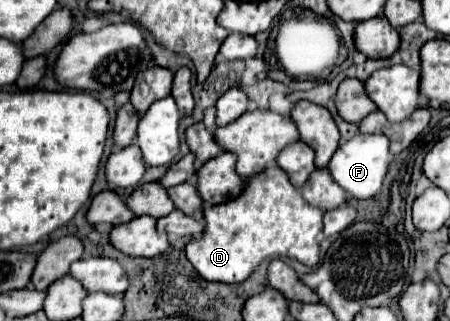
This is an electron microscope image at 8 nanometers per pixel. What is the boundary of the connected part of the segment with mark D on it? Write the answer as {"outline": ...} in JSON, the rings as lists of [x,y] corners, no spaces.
{"outline":[[[267,167],[259,177],[247,181],[241,197],[205,211],[205,233],[201,239],[189,241],[185,253],[203,279],[219,283],[243,283],[269,257],[291,257],[315,267],[323,239],[323,215],[323,209],[303,199],[281,167]]]}

